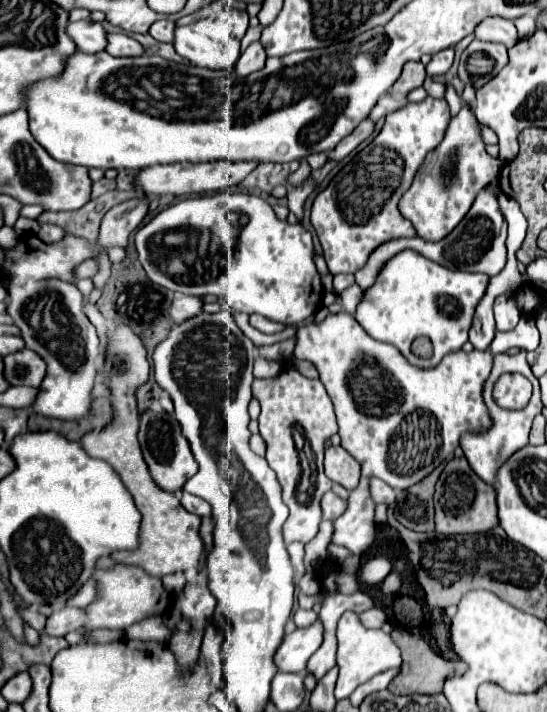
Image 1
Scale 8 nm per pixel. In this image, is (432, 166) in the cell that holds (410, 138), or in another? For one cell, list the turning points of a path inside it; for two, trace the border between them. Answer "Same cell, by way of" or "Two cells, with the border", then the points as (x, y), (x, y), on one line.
Two cells, with the border (399, 210), (399, 201), (402, 194), (412, 185), (416, 172), (421, 168), (425, 157), (444, 139), (444, 134), (451, 117)

